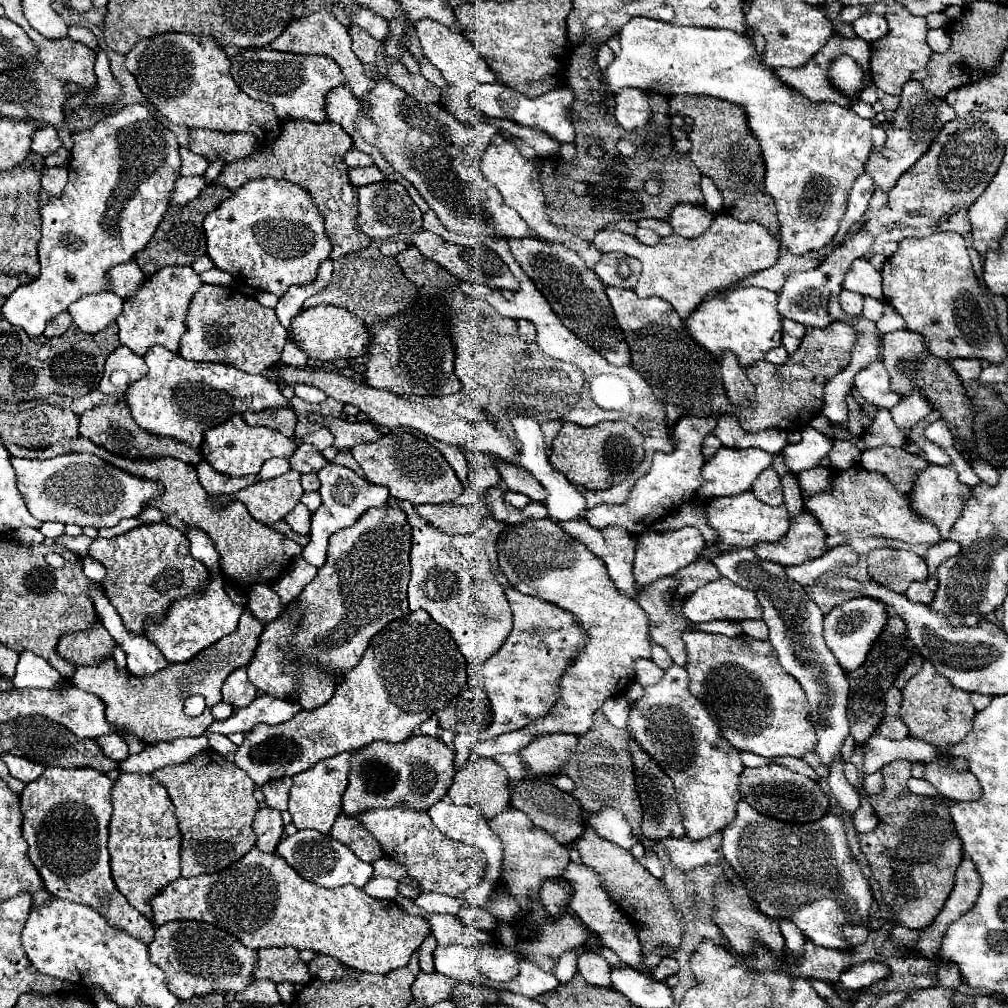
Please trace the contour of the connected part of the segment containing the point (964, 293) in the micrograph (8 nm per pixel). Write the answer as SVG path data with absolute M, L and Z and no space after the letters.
M935 233L921 239L903 239L893 257L883 263L883 293L885 299L901 313L907 321L907 329L921 333L925 337L927 349L943 359L963 357L963 359L985 359L993 365L1003 363L1007 357L1007 347L997 329L997 311L991 303L991 297L983 293L965 247L965 241L959 233Z

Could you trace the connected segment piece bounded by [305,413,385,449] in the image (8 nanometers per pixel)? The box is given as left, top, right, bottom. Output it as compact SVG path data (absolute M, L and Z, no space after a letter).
M305 413L305 417L311 423L321 423L325 425L331 435L335 437L335 447L337 449L351 449L357 443L375 443L381 437L385 437L385 433L379 431L377 425L365 421L365 423L351 423L347 419L341 417L333 417L333 415L321 415L321 413Z

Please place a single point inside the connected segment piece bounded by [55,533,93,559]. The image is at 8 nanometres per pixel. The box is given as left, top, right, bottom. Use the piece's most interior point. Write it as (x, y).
(79, 545)

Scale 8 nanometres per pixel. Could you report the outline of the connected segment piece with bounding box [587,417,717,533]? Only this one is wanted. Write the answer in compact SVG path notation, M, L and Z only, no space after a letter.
M683 417L679 425L675 425L675 451L673 453L655 453L653 455L653 467L647 475L643 475L629 499L621 505L599 505L587 511L587 521L591 527L605 529L607 525L621 525L627 527L629 533L643 533L649 529L661 513L667 513L669 507L679 507L685 501L689 501L699 485L703 483L701 467L705 465L705 457L701 453L703 437L711 435L717 425L715 417Z

